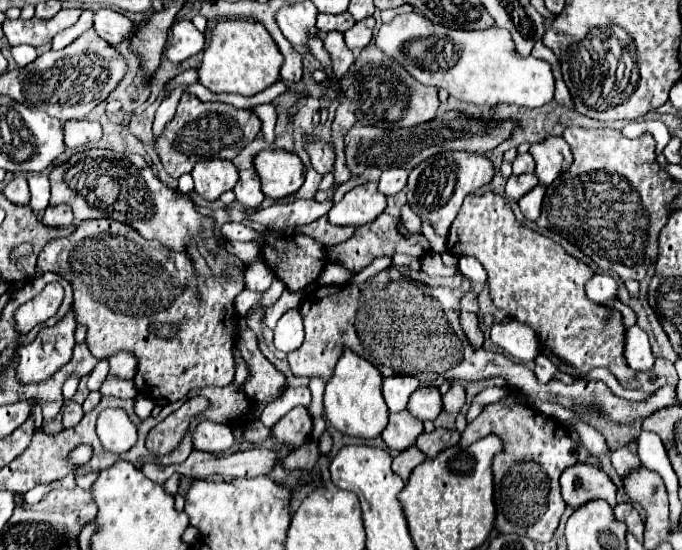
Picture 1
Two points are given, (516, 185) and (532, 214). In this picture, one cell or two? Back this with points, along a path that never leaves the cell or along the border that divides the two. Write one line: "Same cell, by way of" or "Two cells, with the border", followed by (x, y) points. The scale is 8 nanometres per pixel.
Two cells, with the border (518, 201), (523, 196), (525, 196), (527, 192), (533, 190), (533, 188), (535, 188), (535, 186), (538, 186), (540, 183)

